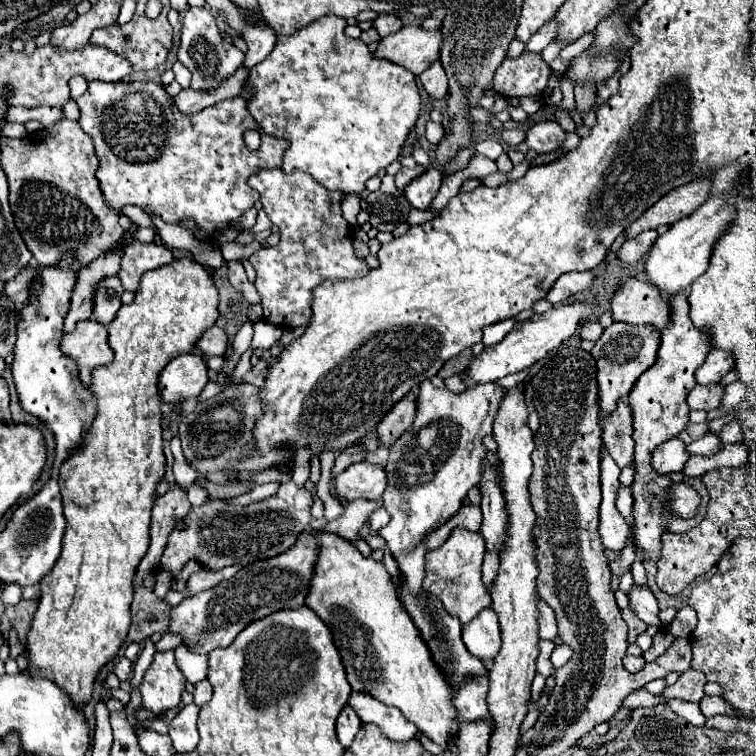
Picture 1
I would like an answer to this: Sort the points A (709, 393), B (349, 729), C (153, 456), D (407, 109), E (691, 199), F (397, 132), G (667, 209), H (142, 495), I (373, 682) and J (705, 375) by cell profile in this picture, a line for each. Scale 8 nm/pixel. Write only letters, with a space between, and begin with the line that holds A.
A
B
C H
D F
E G
I
J

